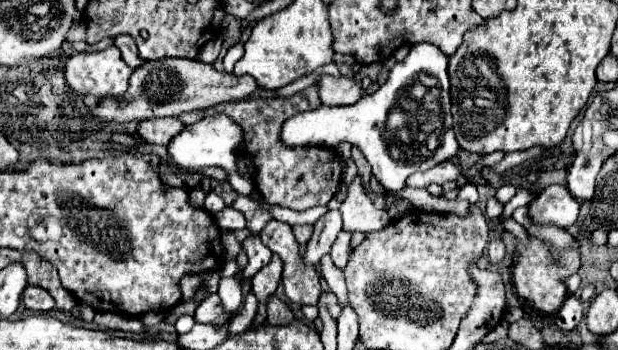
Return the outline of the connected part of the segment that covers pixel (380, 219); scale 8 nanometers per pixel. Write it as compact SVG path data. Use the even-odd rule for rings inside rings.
M359 174L347 186L347 196L339 207L344 232L376 232L390 224L388 212L384 209L377 209L373 205L366 190L364 190Z

